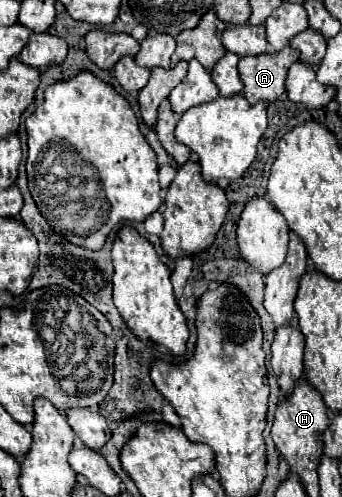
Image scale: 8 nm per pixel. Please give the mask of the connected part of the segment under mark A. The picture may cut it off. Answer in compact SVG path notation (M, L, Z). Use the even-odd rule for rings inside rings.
M285 47L283 51L271 55L257 55L239 59L239 75L243 81L243 95L249 105L259 101L273 103L285 93L285 77L289 67L297 61L297 51Z

